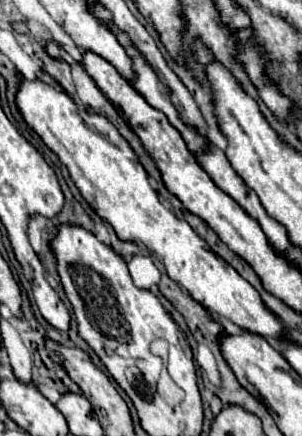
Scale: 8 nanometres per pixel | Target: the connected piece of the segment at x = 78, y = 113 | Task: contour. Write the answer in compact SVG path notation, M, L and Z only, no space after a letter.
M20 79L16 107L24 121L70 171L70 177L80 189L82 197L92 197L92 209L100 219L114 227L120 241L144 243L160 261L164 261L172 281L188 289L200 305L212 307L238 327L262 337L286 333L274 313L262 305L258 291L246 279L242 279L234 267L226 265L226 261L210 251L208 243L200 239L186 221L178 219L160 203L158 193L152 189L148 173L140 165L136 153L104 115L88 113L64 91L56 91L42 79Z

